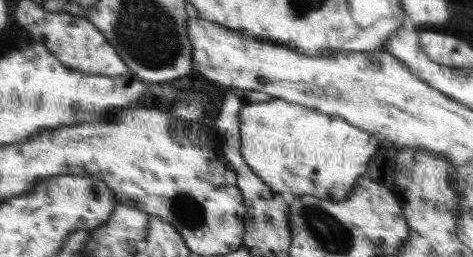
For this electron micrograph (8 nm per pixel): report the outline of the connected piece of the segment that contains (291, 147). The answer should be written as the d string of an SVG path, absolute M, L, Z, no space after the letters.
M274 98L266 102L244 103L240 108L241 152L248 167L272 189L287 197L313 195L330 201L344 201L359 178L366 175L369 161L380 147L374 134L345 119L300 104Z

